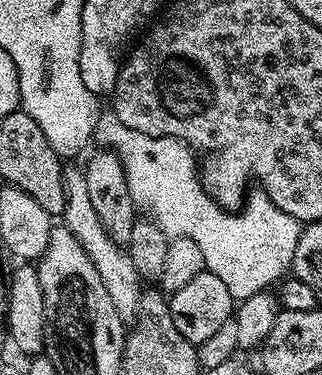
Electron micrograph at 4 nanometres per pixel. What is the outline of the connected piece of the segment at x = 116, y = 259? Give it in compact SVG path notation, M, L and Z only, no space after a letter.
M67 167L64 172L66 178L66 211L64 226L76 234L80 246L92 258L92 266L96 266L96 274L100 274L100 282L104 282L104 290L108 290L108 298L112 298L112 306L116 306L116 314L124 322L133 322L138 318L138 309L142 307L142 293L144 281L136 274L136 266L132 266L129 251L123 245L117 244L108 234L104 222L100 222L92 197L88 194L88 182L85 171L81 167Z

